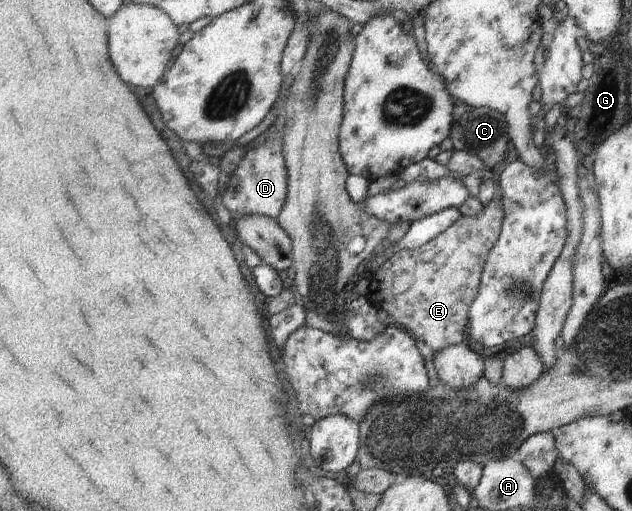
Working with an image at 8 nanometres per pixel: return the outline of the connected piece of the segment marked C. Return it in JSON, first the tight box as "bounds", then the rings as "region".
{"bounds":[450,99,509,171],"region":[[[459,99],[454,100],[453,126],[450,137],[455,148],[476,154],[486,164],[486,171],[499,166],[509,150],[509,125],[505,115],[489,107],[470,107]]]}

